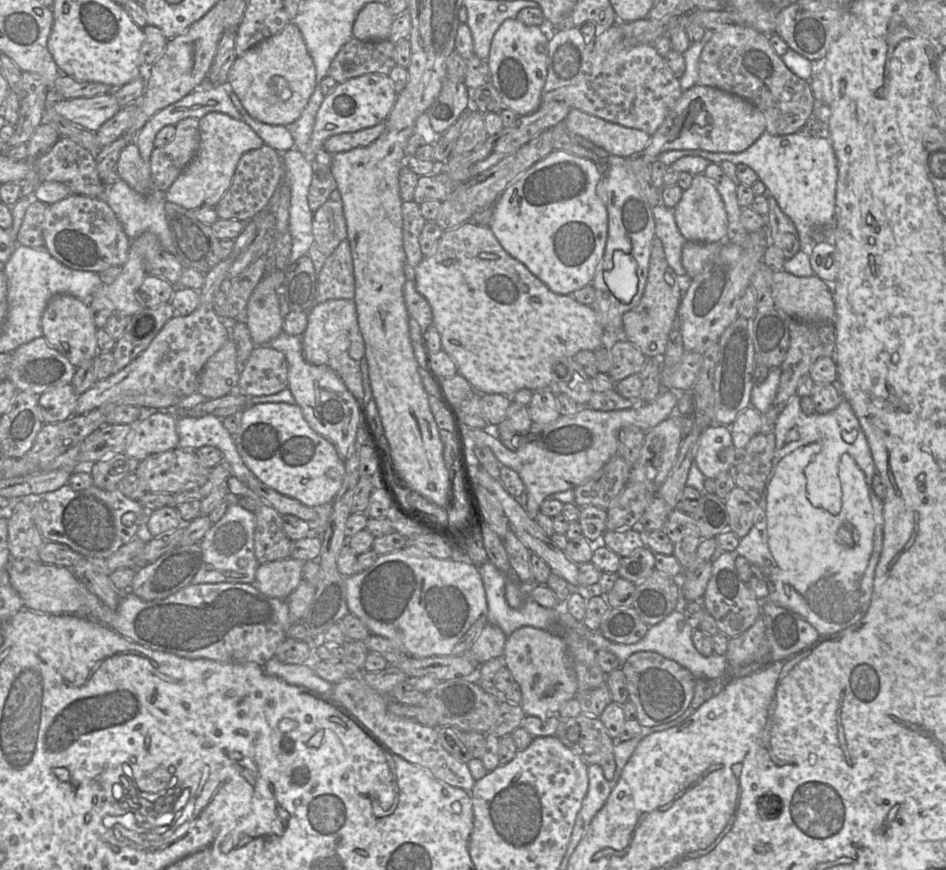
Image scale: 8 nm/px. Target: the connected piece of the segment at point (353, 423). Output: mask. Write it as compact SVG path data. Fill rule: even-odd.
M282 332L268 344L285 355L288 365L288 388L309 426L328 439L343 460L356 448L356 436L360 425L360 406L341 378L331 368L313 365L303 356L301 336Z

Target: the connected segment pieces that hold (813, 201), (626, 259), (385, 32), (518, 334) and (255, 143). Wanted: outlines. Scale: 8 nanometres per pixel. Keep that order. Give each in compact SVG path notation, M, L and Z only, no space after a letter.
M764 131L751 146L739 153L670 150L658 155L657 159L671 166L685 156L700 156L718 164L730 161L735 165L748 165L776 199L782 212L794 223L801 249L809 250L814 244L832 241L838 167L829 136L821 137L802 131L772 135Z
M621 250L614 251L613 268L606 274L606 284L621 303L631 302L638 285L636 261L631 255Z
M367 3L358 13L353 25L353 37L363 41L382 41L389 38L395 16L387 3Z
M470 220L444 230L433 255L424 257L417 266L415 284L431 307L432 324L440 334L442 349L454 360L458 374L480 394L512 397L525 388L555 389L559 378L554 365L561 358L573 358L581 350L595 351L608 342L608 335L592 306L577 302L572 295L552 292L503 249L490 227Z
M210 112L199 119L198 151L185 168L165 191L167 201L187 210L215 207L229 189L237 164L242 155L264 145L262 138L244 120L238 120L226 113Z

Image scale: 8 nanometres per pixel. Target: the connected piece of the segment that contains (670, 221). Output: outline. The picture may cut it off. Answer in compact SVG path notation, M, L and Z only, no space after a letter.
M664 205L652 207L655 221L655 236L662 242L668 265L679 277L689 277L682 265L681 254L686 240L677 227L673 209Z

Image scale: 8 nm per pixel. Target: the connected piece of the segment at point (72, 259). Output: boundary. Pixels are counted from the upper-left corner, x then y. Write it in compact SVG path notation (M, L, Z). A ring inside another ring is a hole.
M71 195L50 204L43 220L44 246L69 268L101 272L109 267L122 267L128 259L130 238L110 208L101 198Z

